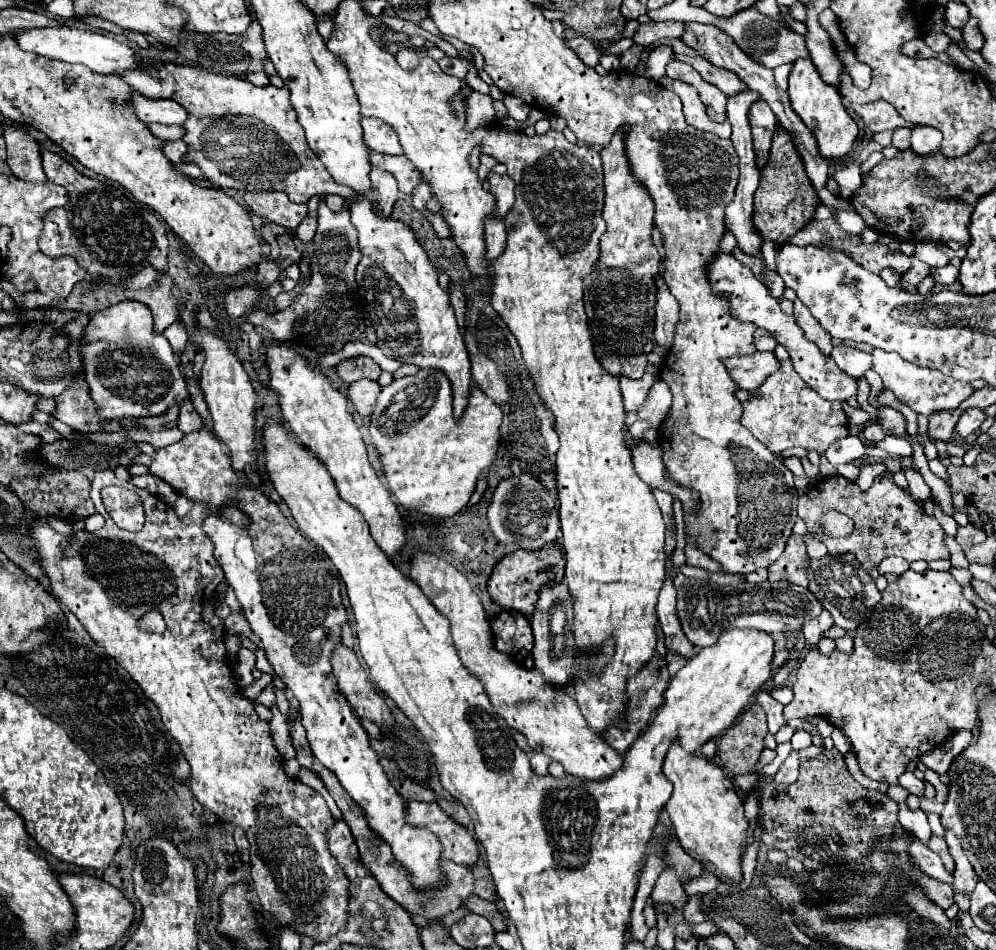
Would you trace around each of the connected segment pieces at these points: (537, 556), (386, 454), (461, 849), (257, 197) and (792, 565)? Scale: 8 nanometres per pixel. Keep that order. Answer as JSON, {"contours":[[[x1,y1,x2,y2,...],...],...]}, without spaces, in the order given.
{"contours":[[[559,542,545,544,537,550,517,550,517,552,505,556,495,566,491,580,489,580,489,594,499,606,517,610,517,612,525,614,527,618,531,618,541,586,547,582,551,582,551,584,561,582,563,574,565,574,565,556,563,556,563,546]],[[419,370,415,376,393,380,387,388,381,390,377,406,371,414,369,432,371,442,377,450,381,472,389,484,389,490,399,506,411,512,427,514,433,518,451,518,463,510,475,490,475,482,483,470,487,470,495,458,501,442,501,408,485,396,477,386,473,386,471,402,463,418,455,420,451,412,451,386,445,374,439,370]],[[407,802,407,824,421,826,437,834,443,846,441,858,463,866,473,866,477,862,479,850,475,838,465,826,453,822,437,802]],[[245,192,245,202,253,214,283,226,287,234,293,234,307,216,307,206,291,202,283,192]],[[791,534,789,536,785,552,781,554,781,558,777,562,773,562,769,566,769,582,789,582,789,584,807,588,807,584,809,584,809,580,807,580,809,558,807,558,807,548,805,548,807,536,809,534,803,534,803,536]]]}

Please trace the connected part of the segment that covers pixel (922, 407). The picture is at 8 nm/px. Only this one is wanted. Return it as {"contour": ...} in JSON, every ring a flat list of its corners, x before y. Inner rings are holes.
{"contour":[[873,350,871,356,873,356,873,366,871,368,881,376,885,388,889,388,899,400,903,400,917,414,931,416,937,410,953,410,975,391,969,383,953,380,953,378,945,378,937,370,913,366,913,362,905,362,899,354]]}

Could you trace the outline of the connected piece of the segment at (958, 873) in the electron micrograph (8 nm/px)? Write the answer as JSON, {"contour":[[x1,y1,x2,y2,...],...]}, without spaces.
{"contour":[[945,830,945,842,949,844,949,852,955,860,955,870,953,870,953,876,955,876,955,884,953,884,953,890,955,892,965,892,965,894,971,894,971,890,975,888,975,884,979,882,973,866,969,864,963,848,961,848,961,842,955,838,955,834,951,830]]}

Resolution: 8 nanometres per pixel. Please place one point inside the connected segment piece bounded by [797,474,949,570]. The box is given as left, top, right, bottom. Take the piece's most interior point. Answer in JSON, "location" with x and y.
{"location":[888,521]}

